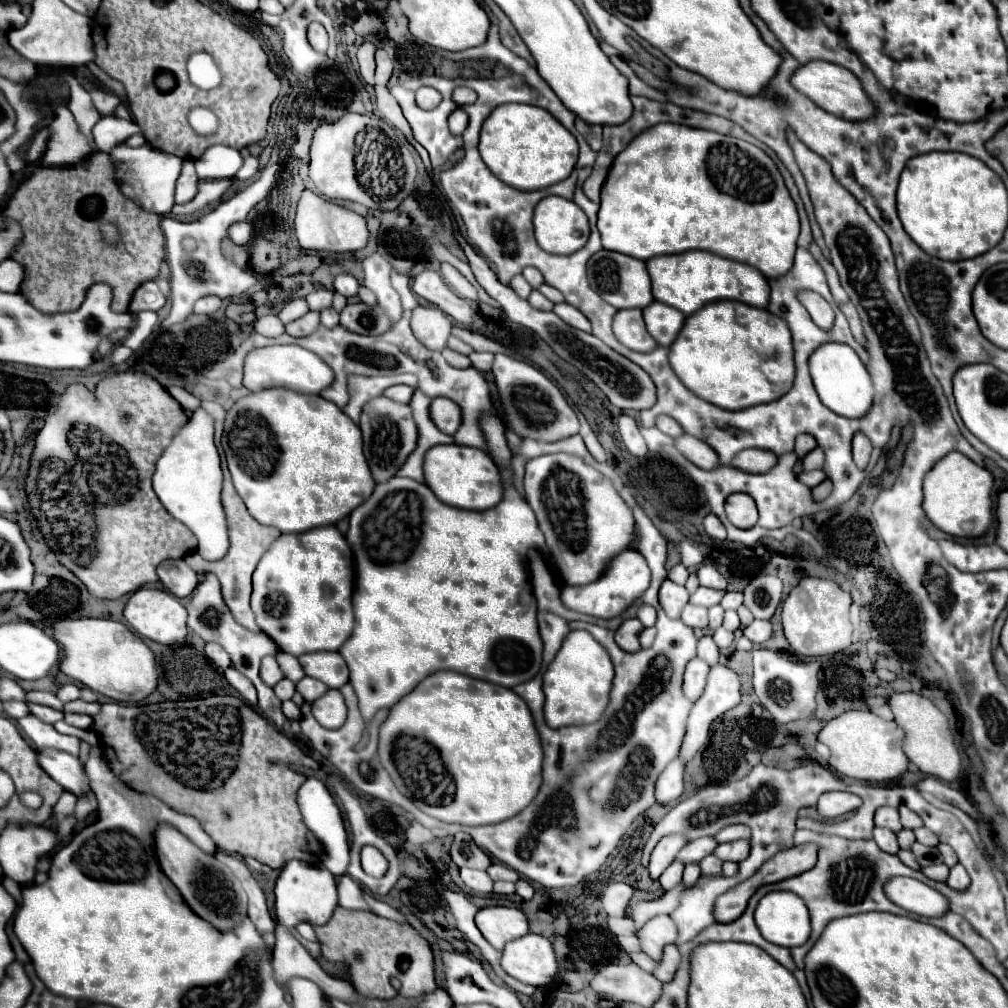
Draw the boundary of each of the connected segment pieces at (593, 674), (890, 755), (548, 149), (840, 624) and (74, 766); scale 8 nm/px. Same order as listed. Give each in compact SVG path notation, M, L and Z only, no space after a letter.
M570 631L556 653L556 659L548 665L548 671L544 673L544 719L546 725L552 729L568 727L568 725L586 725L594 723L598 715L602 715L602 709L606 707L610 685L612 685L614 669L612 661L594 641L594 637L588 631Z
M846 711L830 719L818 733L818 741L830 749L830 767L840 775L860 781L884 781L902 775L908 757L902 751L902 729L894 721L884 721L872 711Z
M506 103L496 107L482 123L480 155L500 181L520 191L538 191L564 181L572 173L578 143L548 111L529 104Z
M802 577L800 583L790 591L782 607L782 623L784 635L790 647L798 655L834 655L846 647L850 647L852 637L852 623L850 623L850 595L842 591L830 579L818 577Z
M40 749L38 751L38 765L66 791L78 795L90 791L90 785L86 781L86 773L78 761L78 757L72 757L58 749Z

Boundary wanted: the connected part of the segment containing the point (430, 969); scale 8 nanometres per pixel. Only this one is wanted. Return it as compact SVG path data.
M336 907L326 925L314 927L320 945L334 945L344 955L352 955L350 979L354 989L372 999L422 997L436 991L434 961L428 941L408 923L378 917L368 911Z

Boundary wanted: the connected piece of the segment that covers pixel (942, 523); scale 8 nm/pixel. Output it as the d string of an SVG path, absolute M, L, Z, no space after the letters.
M948 453L924 475L924 503L926 517L944 533L954 537L978 537L986 533L992 523L992 475L972 463L962 453Z

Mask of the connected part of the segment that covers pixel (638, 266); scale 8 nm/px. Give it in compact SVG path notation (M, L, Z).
M598 251L588 261L588 281L590 287L610 305L616 309L630 309L630 307L646 307L654 301L650 293L650 277L646 273L646 265L634 257L626 257L614 251Z

